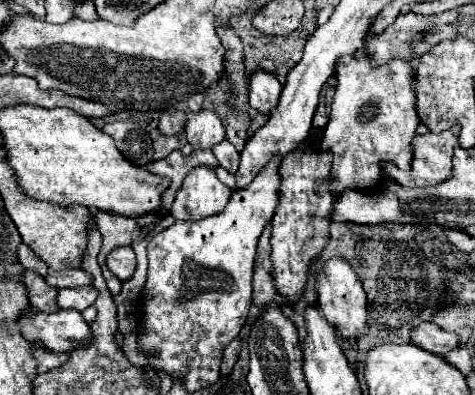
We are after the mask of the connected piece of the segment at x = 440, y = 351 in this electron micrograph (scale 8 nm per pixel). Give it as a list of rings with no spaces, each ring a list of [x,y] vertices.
[[[420,323],[418,327],[414,327],[410,331],[410,343],[418,345],[420,349],[426,349],[434,355],[444,355],[448,351],[452,351],[454,347],[458,347],[458,335],[448,333],[440,327],[436,327],[434,323]]]

